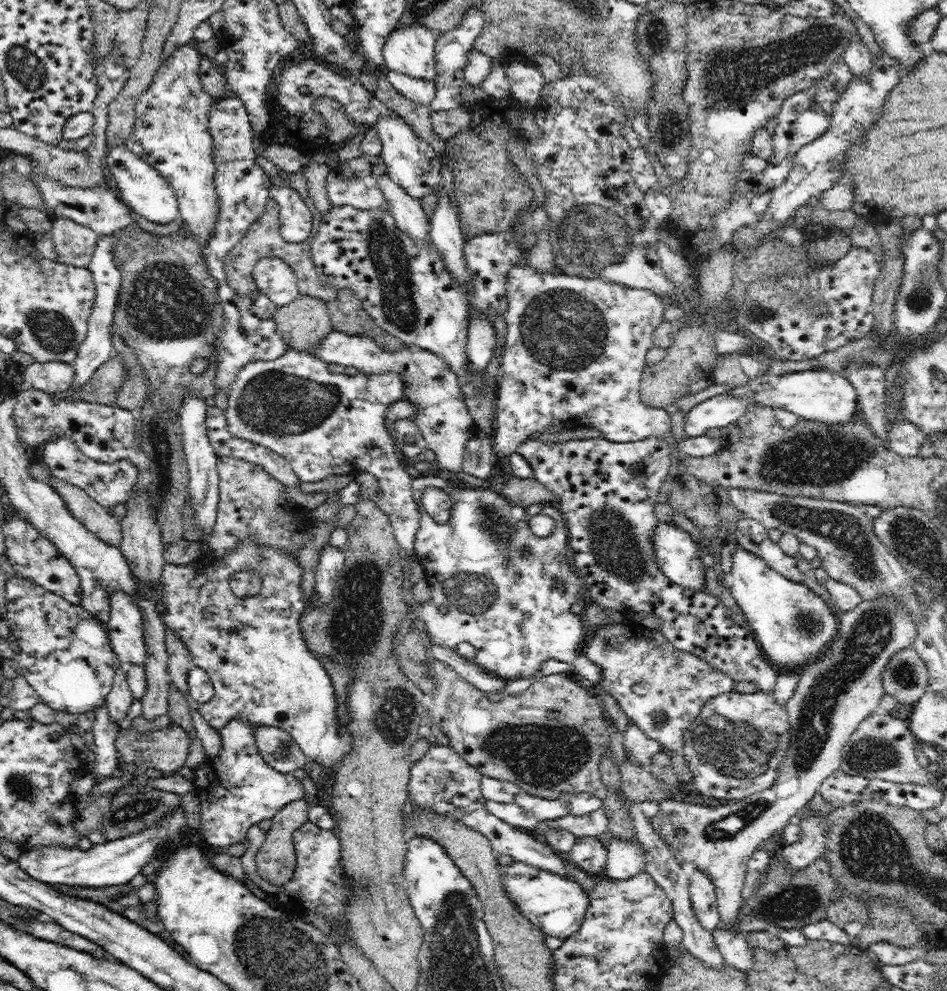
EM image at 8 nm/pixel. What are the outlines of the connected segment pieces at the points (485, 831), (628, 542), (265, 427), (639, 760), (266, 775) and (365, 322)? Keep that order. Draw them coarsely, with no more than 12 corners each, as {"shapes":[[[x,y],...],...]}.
{"shapes":[[[450,745],[413,761],[417,808],[456,818],[496,856],[570,877],[542,837],[486,809],[483,775]],[[656,436],[517,449],[560,503],[590,602],[766,694],[753,631],[664,577]],[[310,351],[246,364],[232,436],[301,482],[374,474],[413,561],[412,476],[386,428],[401,374],[331,374]],[[629,723],[623,746],[632,763],[648,766],[662,751],[635,724]],[[228,721],[216,758],[193,769],[206,843],[224,851],[304,800]],[[354,291],[328,301],[333,331],[368,336],[384,351],[400,343],[376,324]]]}

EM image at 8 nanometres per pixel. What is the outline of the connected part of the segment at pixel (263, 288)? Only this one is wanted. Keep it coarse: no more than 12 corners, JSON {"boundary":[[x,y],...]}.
{"boundary":[[262,258],[253,286],[278,307],[301,295],[281,258]]}

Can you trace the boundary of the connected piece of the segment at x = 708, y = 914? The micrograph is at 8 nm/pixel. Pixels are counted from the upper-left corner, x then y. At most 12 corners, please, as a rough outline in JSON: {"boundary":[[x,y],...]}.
{"boundary":[[694,870],[689,893],[695,916],[712,932],[720,924],[714,883]]}

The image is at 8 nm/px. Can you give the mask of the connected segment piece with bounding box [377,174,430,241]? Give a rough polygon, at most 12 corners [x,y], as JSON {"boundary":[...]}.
{"boundary":[[389,175],[377,185],[397,227],[427,241],[430,222],[420,205]]}

